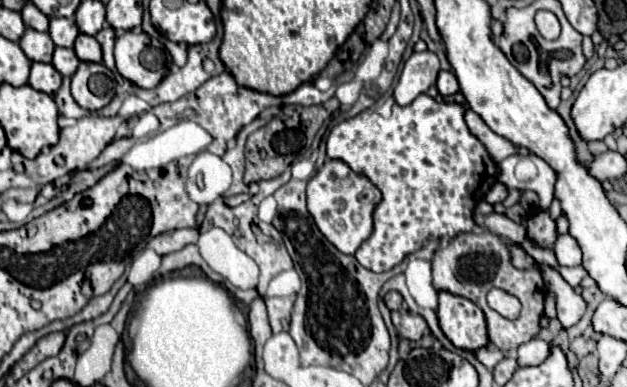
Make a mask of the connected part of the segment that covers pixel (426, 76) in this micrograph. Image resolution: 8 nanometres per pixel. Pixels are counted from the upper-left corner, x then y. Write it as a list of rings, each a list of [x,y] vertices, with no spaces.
[[[414,52],[402,68],[400,80],[394,88],[394,100],[400,106],[410,104],[418,94],[424,94],[432,84],[436,84],[438,72],[440,62],[434,52]]]

